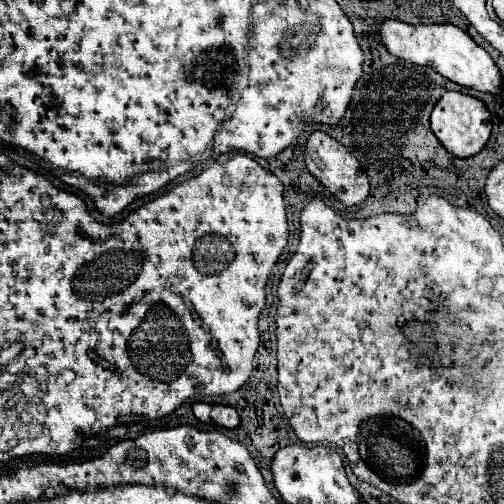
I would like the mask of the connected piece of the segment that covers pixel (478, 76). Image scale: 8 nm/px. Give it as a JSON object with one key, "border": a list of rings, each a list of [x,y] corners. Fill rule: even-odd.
{"border":[[[383,20],[379,26],[379,36],[389,54],[417,66],[429,66],[441,76],[449,78],[451,82],[457,82],[461,86],[475,88],[481,92],[495,92],[495,94],[501,88],[501,74],[495,62],[491,60],[491,56],[481,46],[477,46],[465,30],[455,28],[453,24],[413,26],[401,20]]]}

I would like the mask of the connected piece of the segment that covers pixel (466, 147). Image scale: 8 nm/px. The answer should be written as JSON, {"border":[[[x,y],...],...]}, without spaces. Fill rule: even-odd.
{"border":[[[447,90],[431,112],[431,130],[453,156],[467,158],[481,152],[487,144],[491,134],[491,116],[487,106],[479,98],[473,98],[457,90]]]}

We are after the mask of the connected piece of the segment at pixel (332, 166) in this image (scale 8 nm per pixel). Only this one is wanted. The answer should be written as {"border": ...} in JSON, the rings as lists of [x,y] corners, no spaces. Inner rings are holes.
{"border":[[[315,130],[305,146],[305,164],[309,168],[309,172],[323,184],[329,188],[329,192],[333,196],[337,196],[345,206],[353,206],[359,204],[367,198],[369,194],[369,176],[361,170],[359,160],[355,160],[355,156],[335,138],[331,138],[327,132],[323,130]]]}

